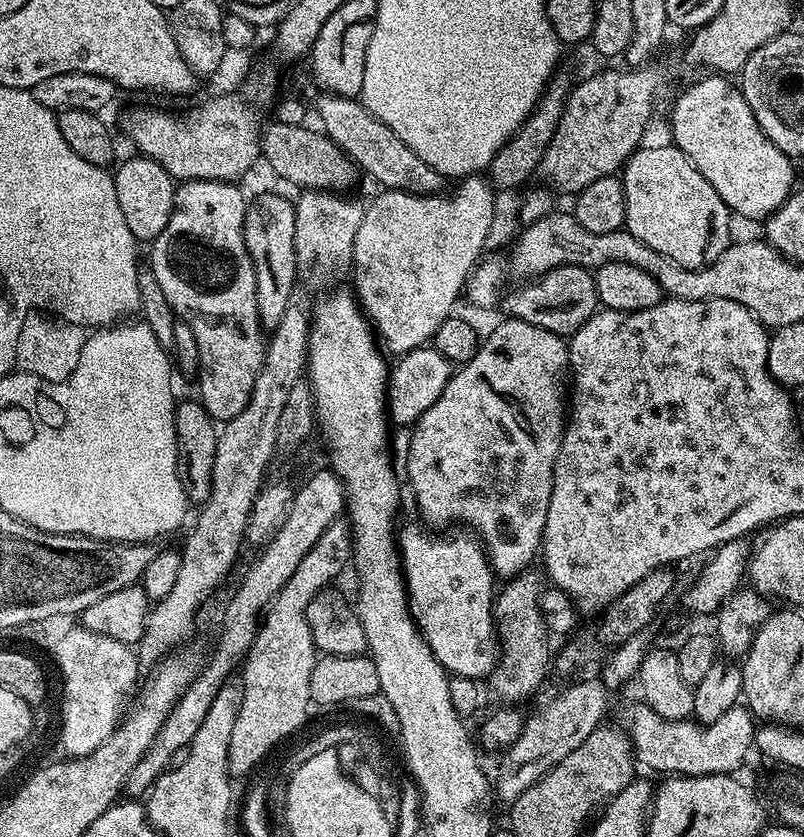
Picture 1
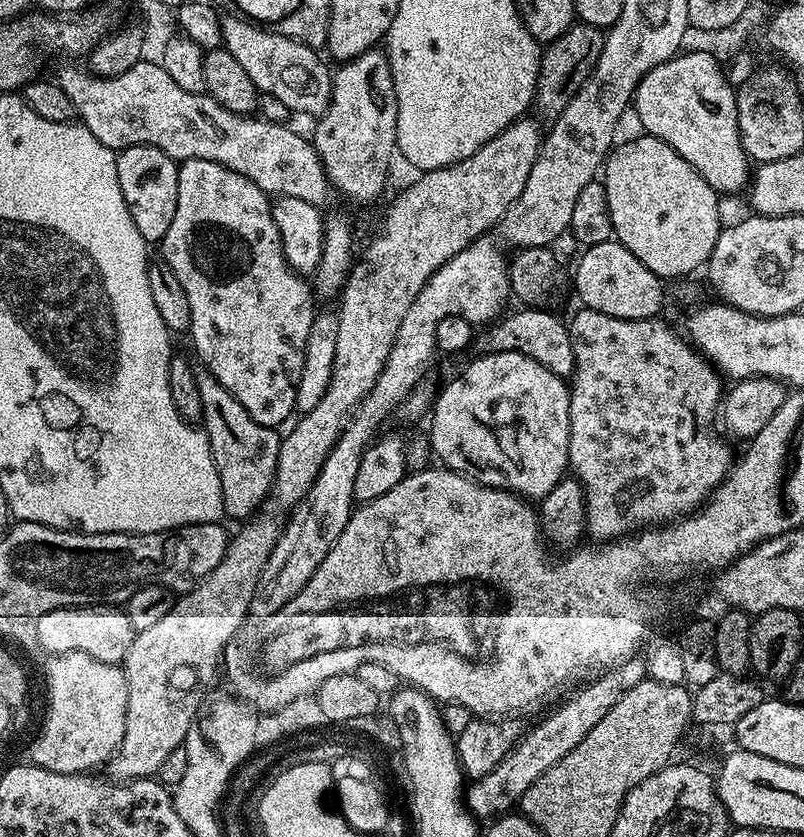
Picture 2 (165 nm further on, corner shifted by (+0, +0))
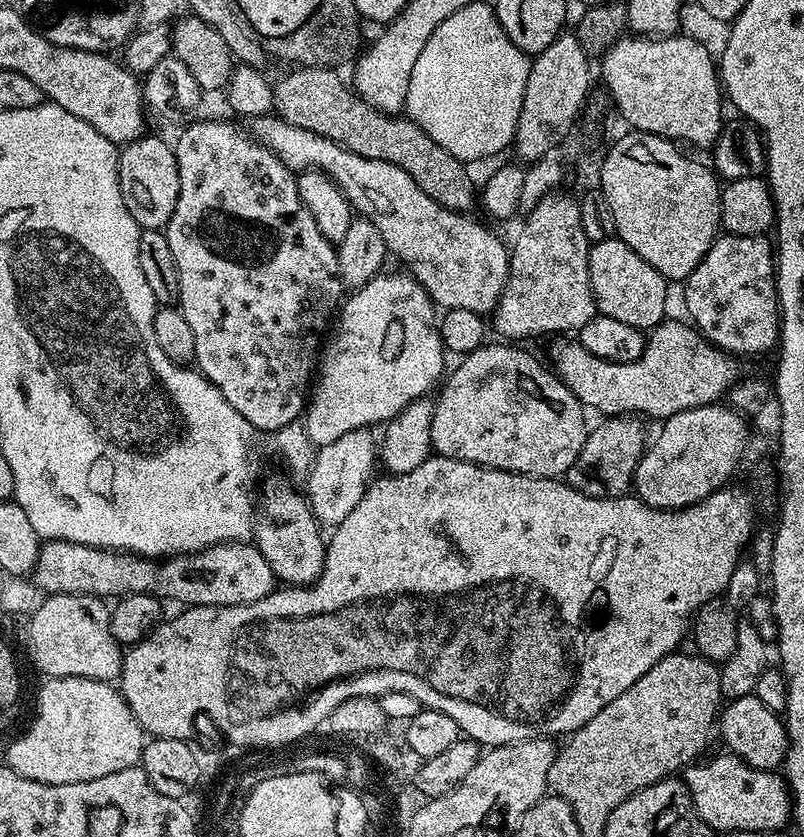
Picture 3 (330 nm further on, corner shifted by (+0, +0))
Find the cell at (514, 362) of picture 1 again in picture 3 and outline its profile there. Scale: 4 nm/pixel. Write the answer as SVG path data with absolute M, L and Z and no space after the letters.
M508 342L496 343L500 344L485 343L484 347L463 357L452 377L450 372L443 381L439 389L440 400L435 401L432 447L441 456L481 464L484 468L517 472L523 476L563 477L578 458L589 434L589 425L584 425L586 409L559 376L547 367L544 369L530 353L520 349L523 347Z

